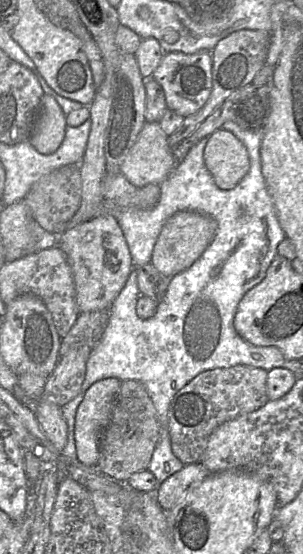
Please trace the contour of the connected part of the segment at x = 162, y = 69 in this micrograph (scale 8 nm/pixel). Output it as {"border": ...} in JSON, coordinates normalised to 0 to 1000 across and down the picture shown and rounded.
{"border":[[[700,94],[545,96],[498,137],[535,157],[554,197],[607,213],[657,200],[683,184],[700,161]]]}

